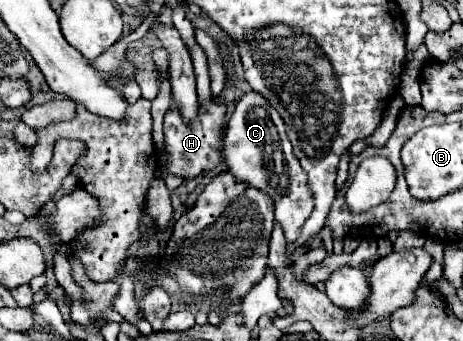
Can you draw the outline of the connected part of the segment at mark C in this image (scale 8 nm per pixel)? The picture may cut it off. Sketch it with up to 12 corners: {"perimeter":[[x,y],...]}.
{"perimeter":[[259,92],[225,130],[229,172],[275,200],[287,244],[311,216],[307,174]]}

